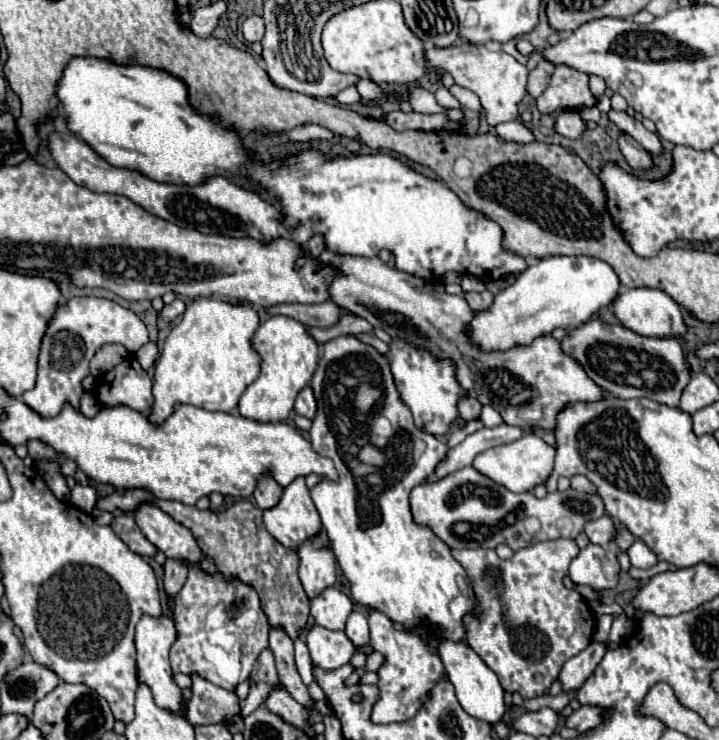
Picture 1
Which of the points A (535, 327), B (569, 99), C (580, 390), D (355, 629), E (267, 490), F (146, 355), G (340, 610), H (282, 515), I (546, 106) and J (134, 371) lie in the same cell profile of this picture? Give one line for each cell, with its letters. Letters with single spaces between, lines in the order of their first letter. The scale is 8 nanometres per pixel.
A
B I
C
D
E
F
G
H
J

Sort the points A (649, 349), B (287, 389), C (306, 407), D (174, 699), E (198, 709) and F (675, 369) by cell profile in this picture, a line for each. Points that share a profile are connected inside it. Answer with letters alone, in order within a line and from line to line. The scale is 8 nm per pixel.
A F
B
C
D
E

